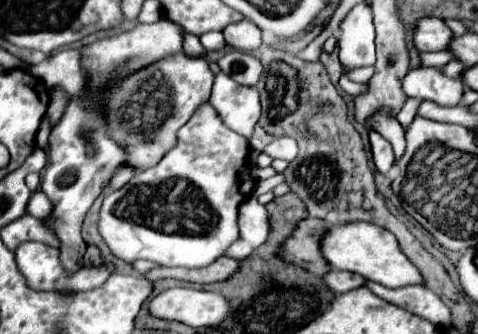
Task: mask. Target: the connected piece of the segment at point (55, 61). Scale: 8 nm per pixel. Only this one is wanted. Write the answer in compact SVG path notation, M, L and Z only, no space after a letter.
M77 49L55 51L55 53L51 53L49 59L41 61L37 65L27 65L25 71L39 77L49 89L51 87L63 87L71 95L73 93L77 95L83 91L85 73L81 71Z

